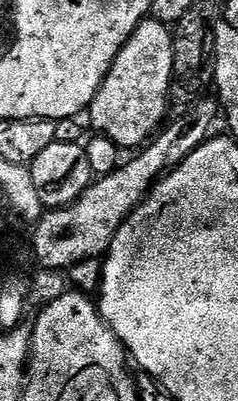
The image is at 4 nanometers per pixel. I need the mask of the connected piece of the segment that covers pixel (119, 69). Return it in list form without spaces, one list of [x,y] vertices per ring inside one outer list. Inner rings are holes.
[[[156,20],[140,22],[97,89],[95,100],[87,111],[88,125],[96,133],[115,140],[119,147],[144,147],[166,121],[165,109],[171,106],[169,85],[172,79],[173,35],[170,27]]]

